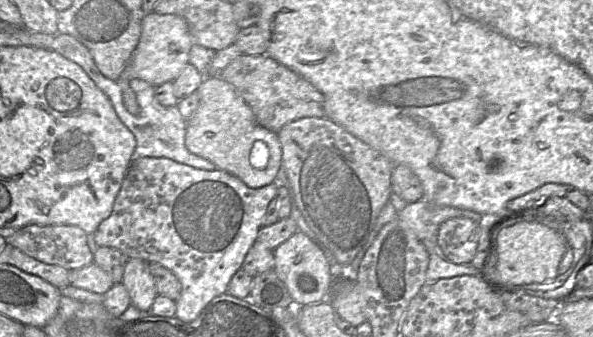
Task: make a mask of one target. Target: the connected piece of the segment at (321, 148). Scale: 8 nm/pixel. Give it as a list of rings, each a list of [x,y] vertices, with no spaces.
[[[302,117],[300,119],[297,119],[297,120],[294,120],[294,121],[291,121],[289,123],[285,124],[278,131],[277,135],[278,135],[278,138],[279,138],[279,141],[280,141],[280,144],[281,144],[281,149],[282,149],[282,165],[281,166],[283,166],[283,168],[285,170],[285,173],[286,173],[286,176],[287,176],[288,181],[289,181],[289,189],[290,189],[290,192],[291,192],[291,205],[292,205],[292,198],[293,198],[296,205],[297,205],[297,207],[298,207],[298,209],[300,210],[300,212],[303,215],[304,219],[306,220],[307,224],[309,225],[310,229],[313,231],[316,241],[320,244],[320,246],[324,246],[326,249],[328,249],[333,254],[336,263],[338,265],[349,265],[355,259],[355,257],[360,252],[360,250],[368,242],[369,236],[370,236],[371,232],[373,231],[373,229],[375,227],[378,216],[380,215],[380,213],[383,210],[383,208],[385,207],[385,205],[389,202],[390,195],[391,195],[391,192],[392,192],[391,172],[392,172],[394,164],[388,158],[386,158],[383,154],[381,154],[379,151],[372,148],[371,146],[366,144],[365,142],[363,142],[359,138],[355,137],[354,135],[352,135],[351,133],[349,133],[344,128],[337,125],[336,123],[334,123],[333,121],[331,121],[327,117]]]

